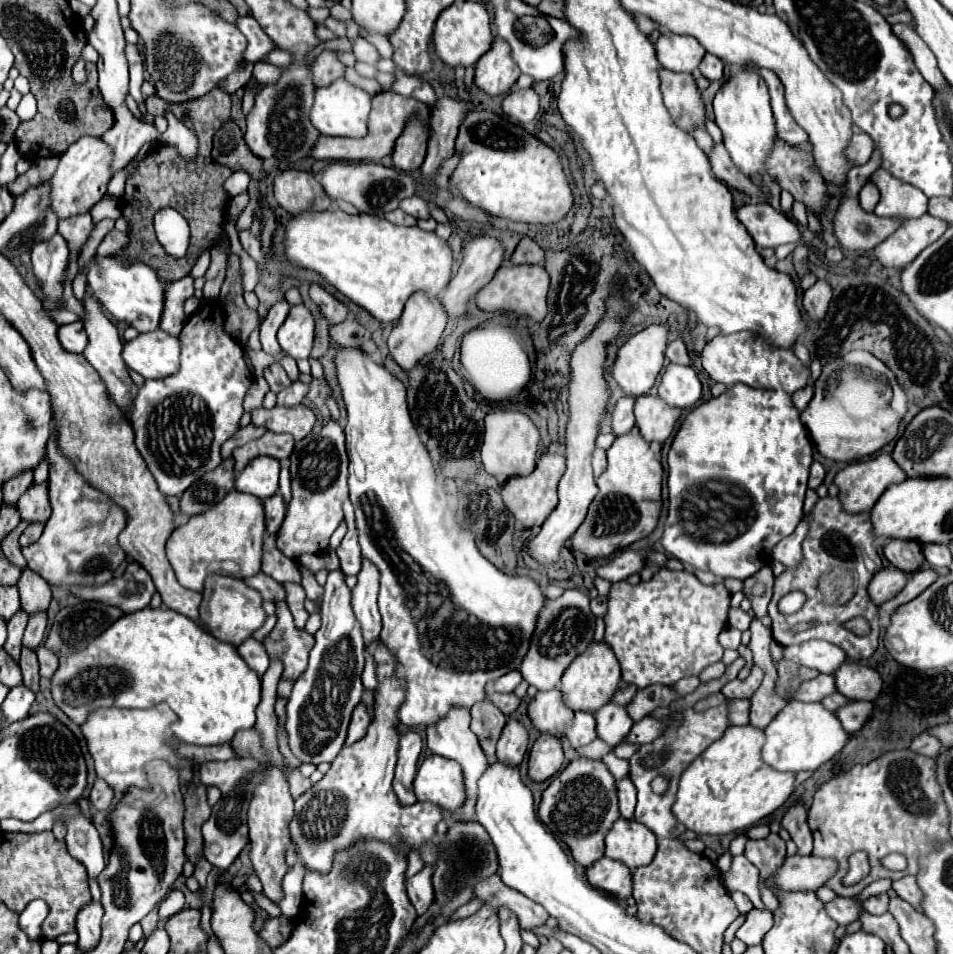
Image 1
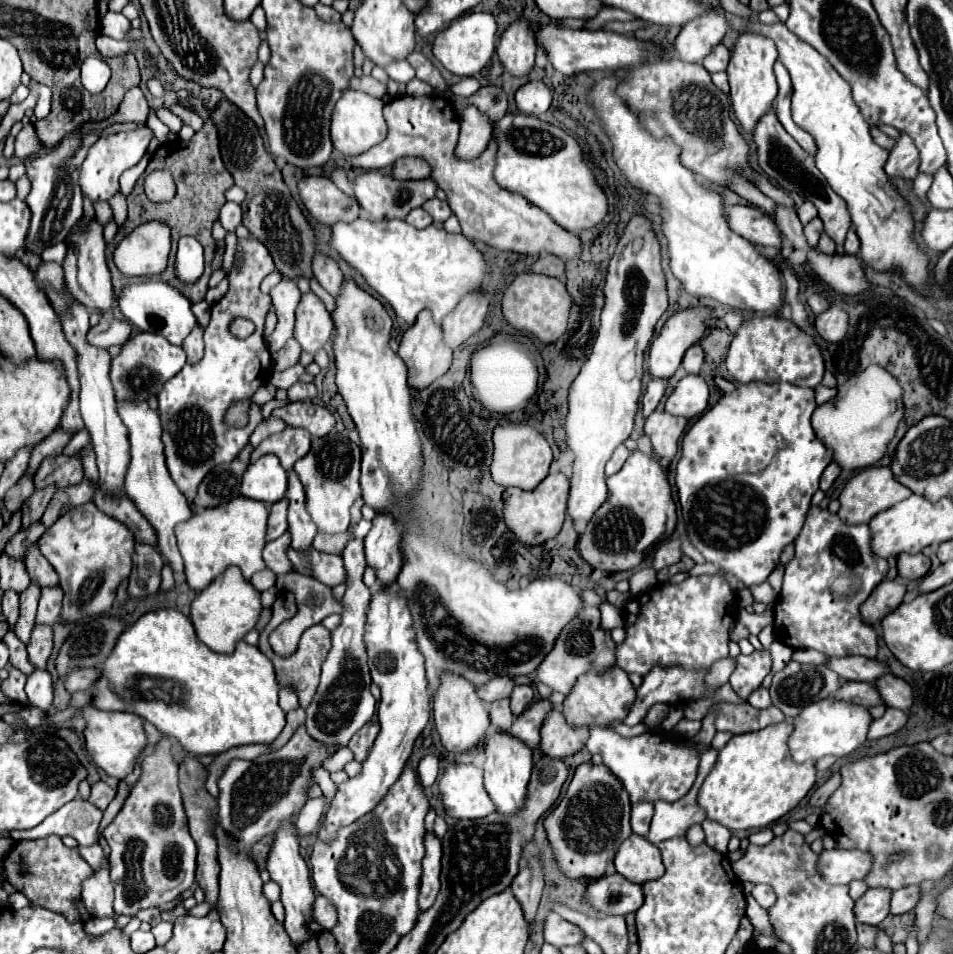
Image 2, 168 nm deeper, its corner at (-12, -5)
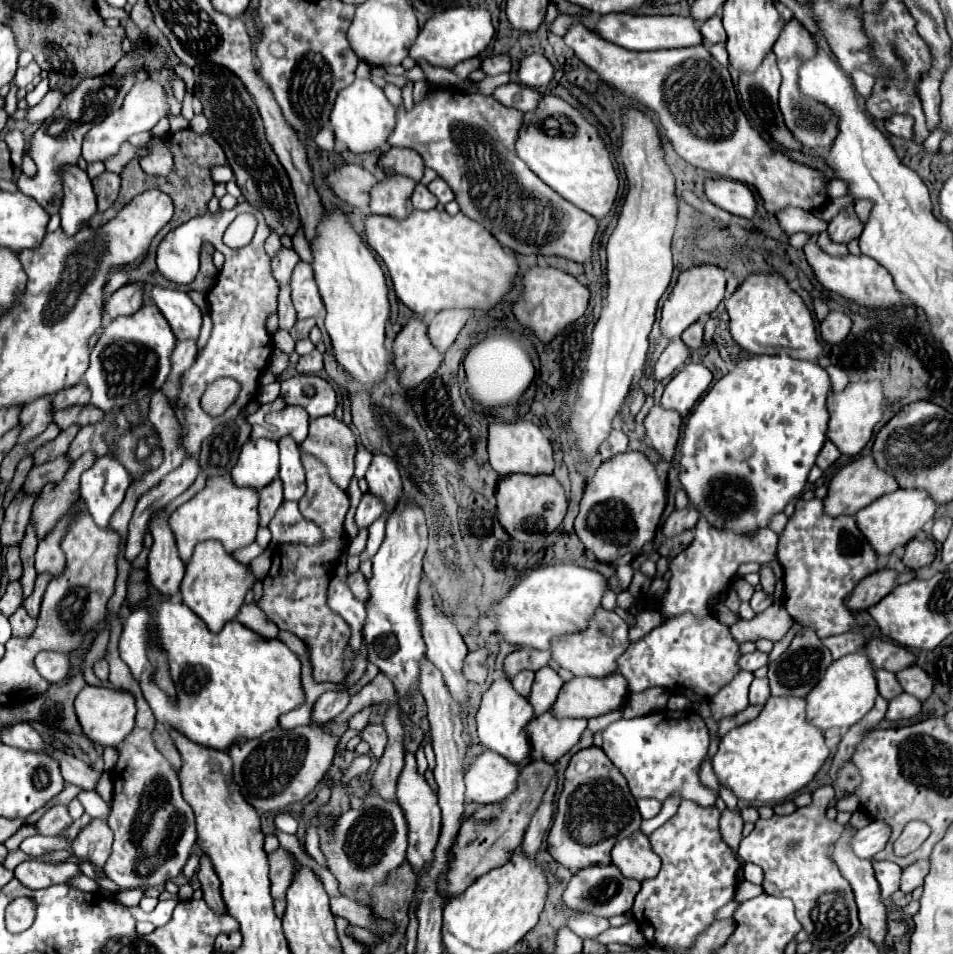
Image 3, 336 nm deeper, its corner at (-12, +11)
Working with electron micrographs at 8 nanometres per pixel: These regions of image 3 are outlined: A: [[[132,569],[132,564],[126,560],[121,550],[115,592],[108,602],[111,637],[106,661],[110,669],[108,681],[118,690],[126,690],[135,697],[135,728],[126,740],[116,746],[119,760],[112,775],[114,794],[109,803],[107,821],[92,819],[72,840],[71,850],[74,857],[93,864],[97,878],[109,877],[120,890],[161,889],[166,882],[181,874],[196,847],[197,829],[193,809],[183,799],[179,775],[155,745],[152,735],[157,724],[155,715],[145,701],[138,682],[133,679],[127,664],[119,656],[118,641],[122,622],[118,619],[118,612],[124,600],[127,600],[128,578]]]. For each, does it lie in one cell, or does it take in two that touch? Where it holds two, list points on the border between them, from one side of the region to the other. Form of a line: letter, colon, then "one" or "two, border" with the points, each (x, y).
A: two, border (107, 821), (106, 824), (113, 833), (113, 841), (110, 855), (102, 868), (102, 875)

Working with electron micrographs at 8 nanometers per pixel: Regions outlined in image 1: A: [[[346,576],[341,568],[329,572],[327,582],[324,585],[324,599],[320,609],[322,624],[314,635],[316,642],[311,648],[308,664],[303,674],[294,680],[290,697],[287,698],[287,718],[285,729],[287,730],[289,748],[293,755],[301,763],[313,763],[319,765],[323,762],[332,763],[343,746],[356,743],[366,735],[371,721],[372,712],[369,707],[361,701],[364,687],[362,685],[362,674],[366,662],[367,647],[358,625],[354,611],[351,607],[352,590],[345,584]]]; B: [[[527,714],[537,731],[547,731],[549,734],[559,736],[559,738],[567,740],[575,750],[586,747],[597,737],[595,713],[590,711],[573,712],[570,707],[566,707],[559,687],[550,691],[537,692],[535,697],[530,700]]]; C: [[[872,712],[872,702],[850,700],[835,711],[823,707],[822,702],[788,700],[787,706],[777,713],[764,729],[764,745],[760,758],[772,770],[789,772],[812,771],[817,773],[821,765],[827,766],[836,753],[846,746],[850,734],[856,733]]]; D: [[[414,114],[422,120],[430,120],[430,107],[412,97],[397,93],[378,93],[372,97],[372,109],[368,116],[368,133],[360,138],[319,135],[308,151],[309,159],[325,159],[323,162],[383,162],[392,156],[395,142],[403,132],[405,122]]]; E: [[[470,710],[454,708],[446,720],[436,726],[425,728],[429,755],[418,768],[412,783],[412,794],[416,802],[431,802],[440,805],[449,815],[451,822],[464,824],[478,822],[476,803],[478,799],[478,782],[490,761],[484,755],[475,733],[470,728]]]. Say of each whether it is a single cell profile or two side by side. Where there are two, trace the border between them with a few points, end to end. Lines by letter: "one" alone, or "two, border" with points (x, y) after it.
A: two, border (361, 701), (351, 711), (344, 745)
B: two, border (574, 712), (573, 718), (563, 728), (563, 738)
C: two, border (834, 711), (842, 728), (849, 734)
D: one
E: two, border (430, 753), (453, 759), (458, 764), (462, 773), (463, 801), (458, 807), (447, 813)

